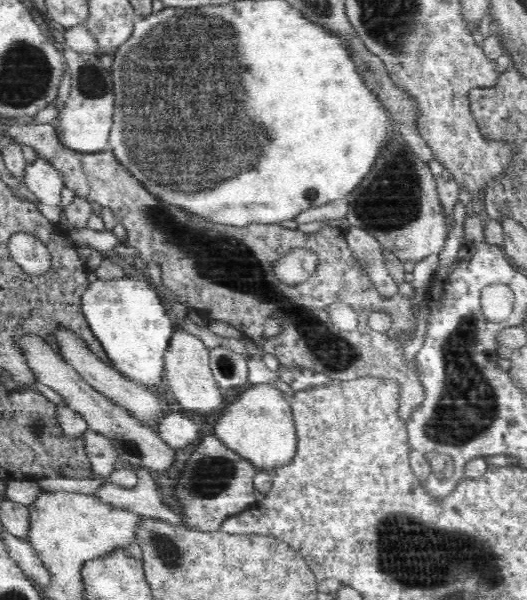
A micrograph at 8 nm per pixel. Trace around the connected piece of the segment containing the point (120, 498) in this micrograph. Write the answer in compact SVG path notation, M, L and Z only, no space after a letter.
M146 468L135 470L137 486L135 488L123 488L112 482L102 484L96 491L95 496L117 510L129 510L143 517L151 517L163 520L174 526L184 526L184 521L179 513L173 512L168 505L161 501L155 480Z

